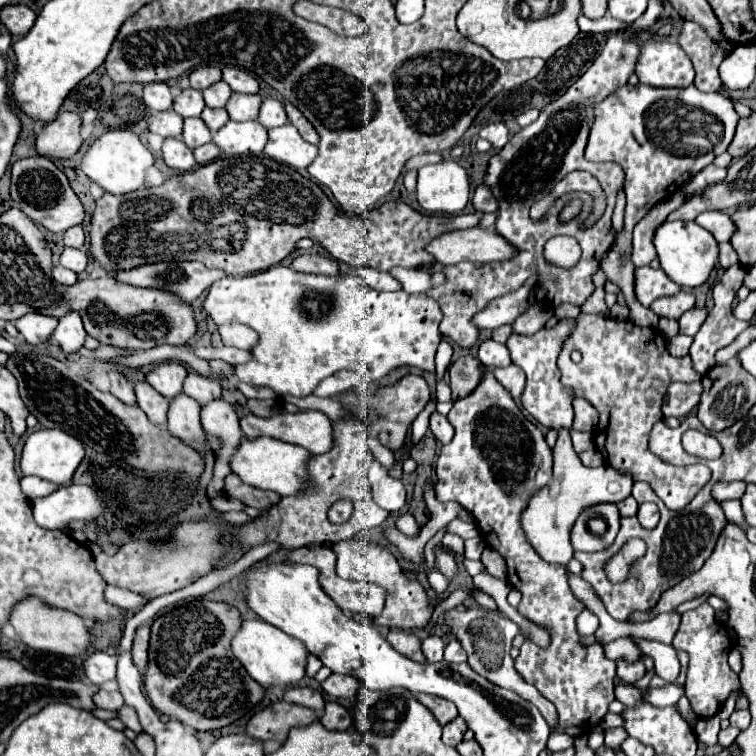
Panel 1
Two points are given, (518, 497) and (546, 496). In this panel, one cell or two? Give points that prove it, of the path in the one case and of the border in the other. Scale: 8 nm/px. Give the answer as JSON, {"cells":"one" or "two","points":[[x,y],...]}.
{"cells":"two","points":[[553,449],[551,480],[528,500],[526,509],[522,510],[521,513],[521,527],[525,532],[527,543],[530,543],[530,546],[536,551]]}

